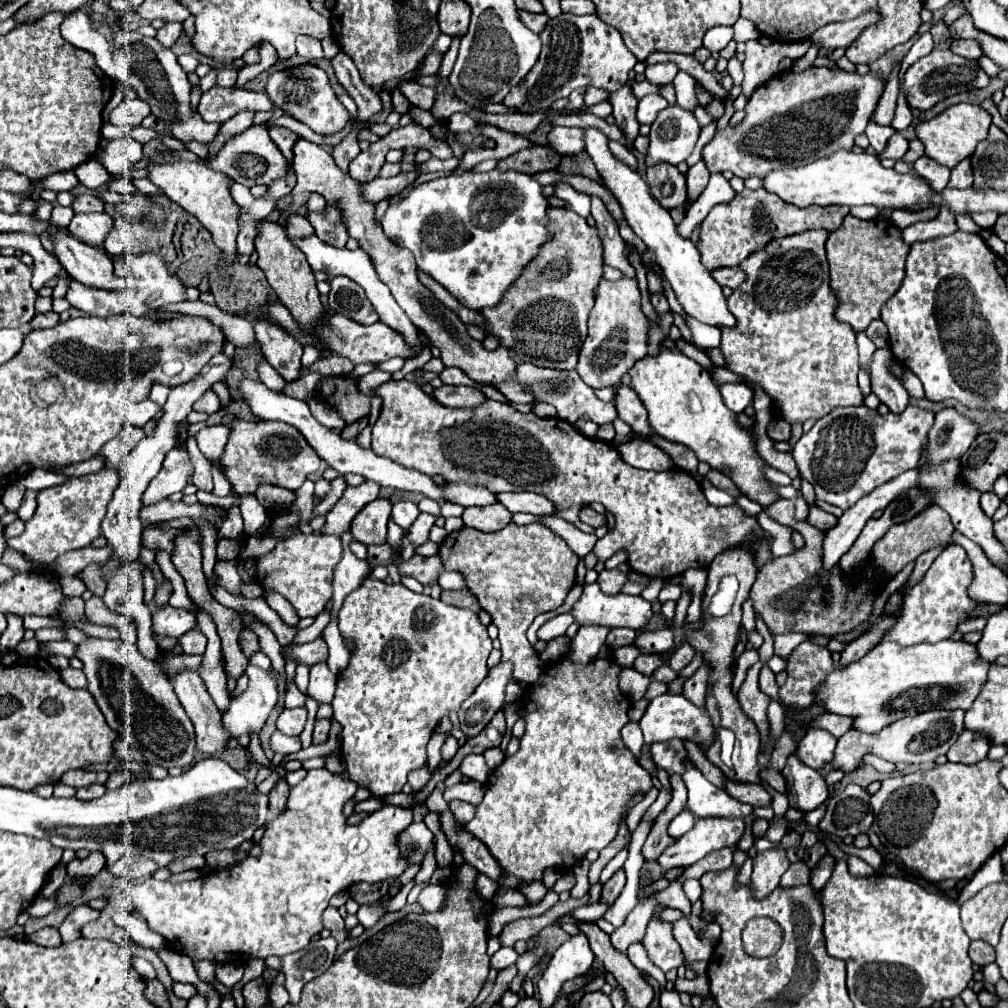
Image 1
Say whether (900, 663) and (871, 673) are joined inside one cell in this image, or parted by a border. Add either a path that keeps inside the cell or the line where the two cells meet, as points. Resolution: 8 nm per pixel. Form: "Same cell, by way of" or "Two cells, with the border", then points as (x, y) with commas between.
Same cell, by way of (886, 660)

